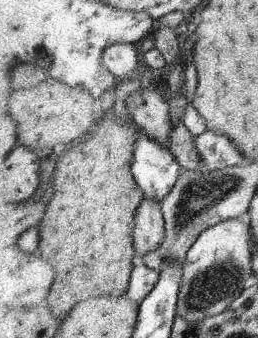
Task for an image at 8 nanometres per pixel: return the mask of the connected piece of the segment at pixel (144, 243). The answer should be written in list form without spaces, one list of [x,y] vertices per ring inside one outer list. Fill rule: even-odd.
[[[145,199],[136,218],[136,251],[138,263],[147,252],[162,247],[166,237],[166,218],[158,200]]]

